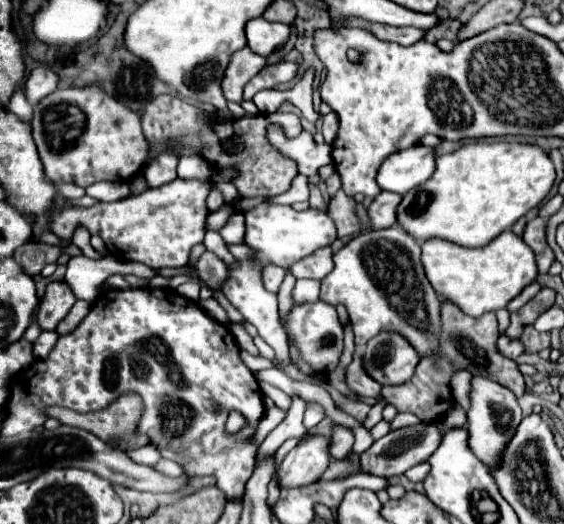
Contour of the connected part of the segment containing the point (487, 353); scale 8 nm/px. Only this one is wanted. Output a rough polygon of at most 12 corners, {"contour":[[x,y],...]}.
{"contour":[[441,301],[437,357],[381,395],[433,423],[451,409],[457,371],[515,397],[525,379],[497,351],[497,317]]}

